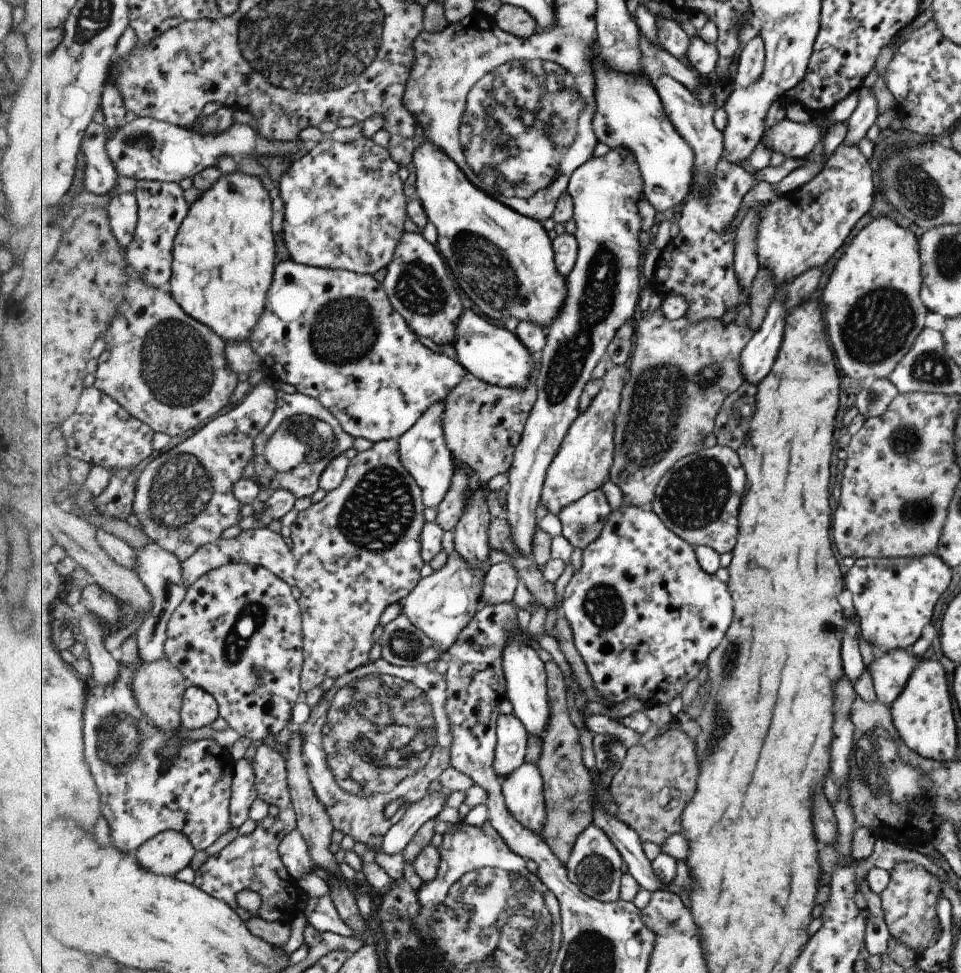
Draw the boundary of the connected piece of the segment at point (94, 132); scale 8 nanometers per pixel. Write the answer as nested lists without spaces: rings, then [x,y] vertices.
[[[93,121],[87,127],[83,141],[85,164],[81,174],[82,184],[93,194],[111,194],[120,175],[107,152],[108,132],[106,125]]]

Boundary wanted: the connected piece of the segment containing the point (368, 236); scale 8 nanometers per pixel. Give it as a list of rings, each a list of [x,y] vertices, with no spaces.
[[[363,136],[357,142],[342,143],[327,138],[292,162],[279,184],[286,206],[284,240],[289,256],[298,263],[312,267],[347,269],[375,274],[389,266],[405,235],[409,197],[405,196],[399,163],[389,154],[388,147]]]

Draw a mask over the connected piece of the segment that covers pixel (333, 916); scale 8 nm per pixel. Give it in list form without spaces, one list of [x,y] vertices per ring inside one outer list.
[[[331,896],[310,897],[305,913],[309,923],[314,924],[317,930],[331,931],[341,936],[353,936],[355,931],[341,918],[336,904]]]

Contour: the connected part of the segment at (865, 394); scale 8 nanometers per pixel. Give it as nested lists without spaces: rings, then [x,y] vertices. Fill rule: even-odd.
[[[881,377],[871,382],[869,388],[862,388],[855,395],[855,408],[863,418],[878,417],[885,412],[887,405],[895,398],[896,388]]]

